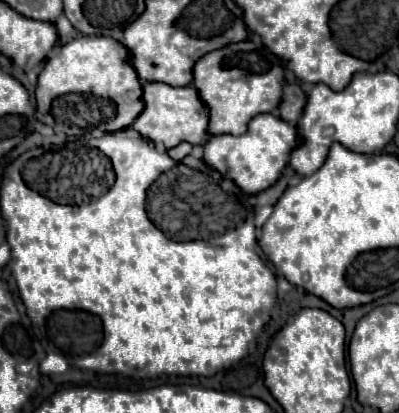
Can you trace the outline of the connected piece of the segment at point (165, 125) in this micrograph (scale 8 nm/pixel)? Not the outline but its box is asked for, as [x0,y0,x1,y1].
[131,81,209,149]

